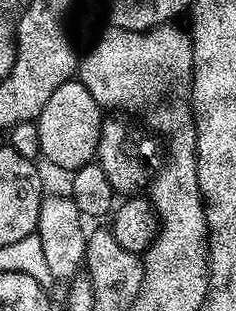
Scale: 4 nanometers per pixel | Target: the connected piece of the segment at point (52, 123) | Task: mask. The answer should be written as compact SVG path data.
M79 79L62 82L62 86L58 86L58 90L54 90L52 97L46 101L46 106L42 106L42 114L36 119L40 156L48 159L54 167L61 168L65 174L93 163L105 119L100 104L94 102L94 94L90 94Z

